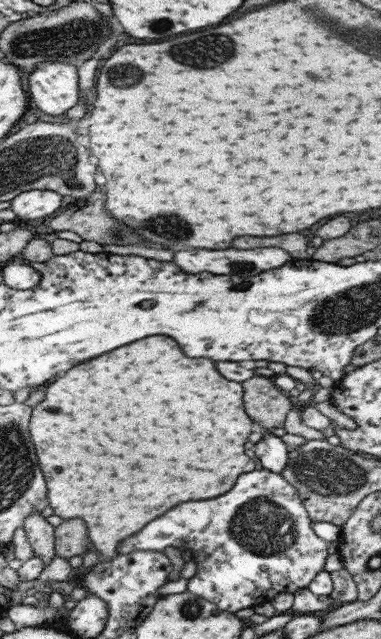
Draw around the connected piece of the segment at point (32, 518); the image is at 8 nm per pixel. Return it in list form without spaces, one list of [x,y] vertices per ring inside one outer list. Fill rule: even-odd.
[[[34,511],[34,513],[30,513],[24,519],[22,528],[25,531],[25,536],[33,551],[33,555],[40,557],[42,565],[48,565],[55,554],[52,525],[40,515],[40,511]]]

